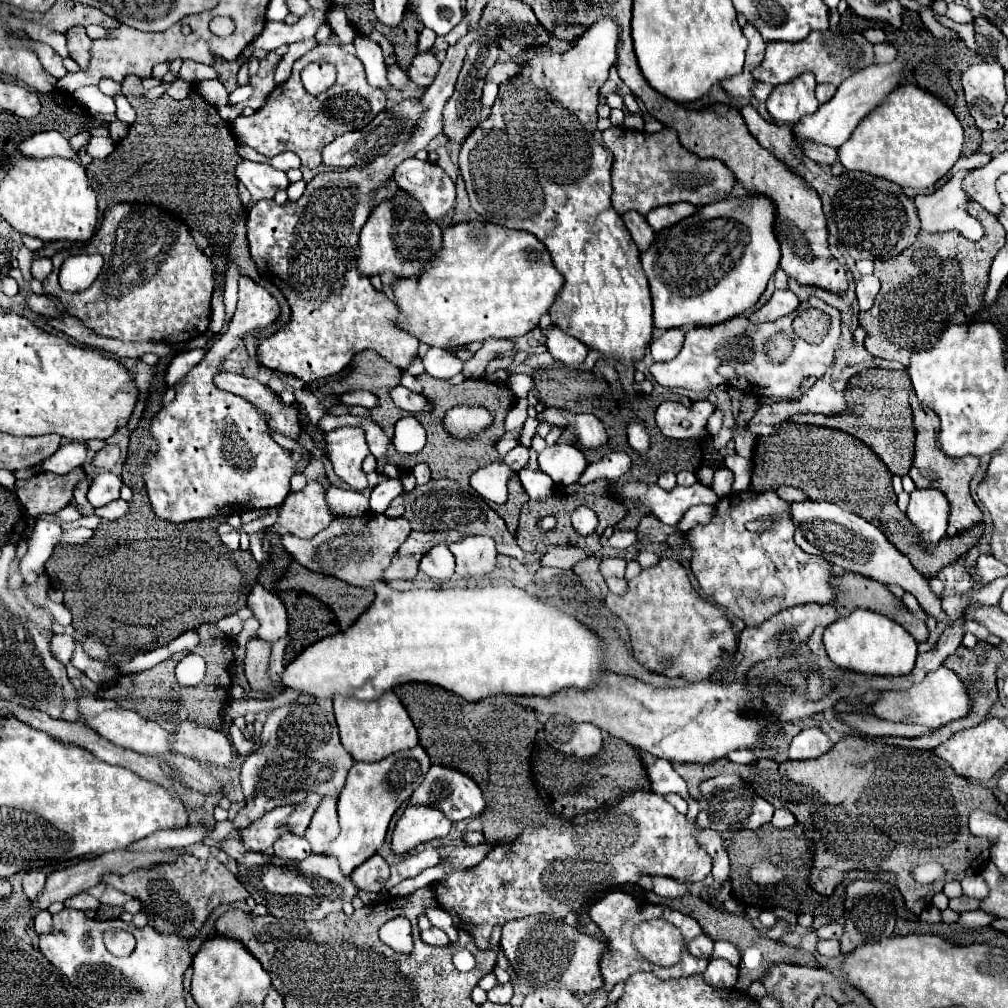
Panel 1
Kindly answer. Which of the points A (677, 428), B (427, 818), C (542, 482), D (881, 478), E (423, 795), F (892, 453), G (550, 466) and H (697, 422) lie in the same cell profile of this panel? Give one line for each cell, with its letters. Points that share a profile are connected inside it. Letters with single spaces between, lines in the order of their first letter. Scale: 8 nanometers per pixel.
A H
B
C
D
E
F
G

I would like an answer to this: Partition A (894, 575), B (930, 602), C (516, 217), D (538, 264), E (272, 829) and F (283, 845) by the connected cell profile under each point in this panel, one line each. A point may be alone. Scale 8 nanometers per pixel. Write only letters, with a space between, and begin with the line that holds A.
A B
C
D
E
F

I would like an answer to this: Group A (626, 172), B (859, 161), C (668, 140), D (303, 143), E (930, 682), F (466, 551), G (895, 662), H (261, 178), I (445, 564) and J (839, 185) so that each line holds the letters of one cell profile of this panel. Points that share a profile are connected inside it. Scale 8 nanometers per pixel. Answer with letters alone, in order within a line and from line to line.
A C
B
D
E
F
G
H
I
J

